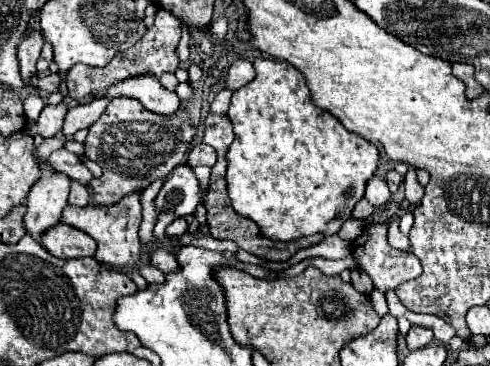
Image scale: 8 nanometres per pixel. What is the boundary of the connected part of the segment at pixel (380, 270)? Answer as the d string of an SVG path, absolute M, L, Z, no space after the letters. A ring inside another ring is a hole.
M372 223L372 225L366 225L358 235L358 239L352 243L352 255L358 261L358 269L364 271L372 279L374 289L382 293L386 293L388 289L396 289L400 283L416 279L422 273L422 265L418 257L414 253L404 253L390 247L386 241L386 233L388 233L386 223Z

